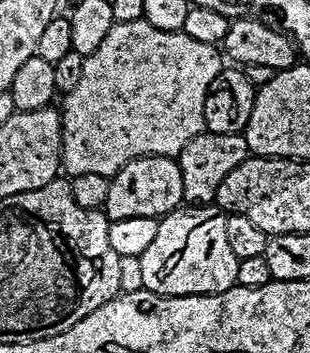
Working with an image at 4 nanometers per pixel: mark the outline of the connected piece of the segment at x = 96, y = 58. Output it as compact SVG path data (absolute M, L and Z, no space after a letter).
M143 18L135 22L114 23L107 38L99 42L99 50L85 57L79 86L64 97L65 108L61 112L61 163L64 171L69 171L70 177L79 174L112 177L136 156L180 157L187 142L205 131L203 98L207 98L207 86L211 86L222 67L222 53L214 45L195 42L195 38L186 32L155 30L155 26Z

